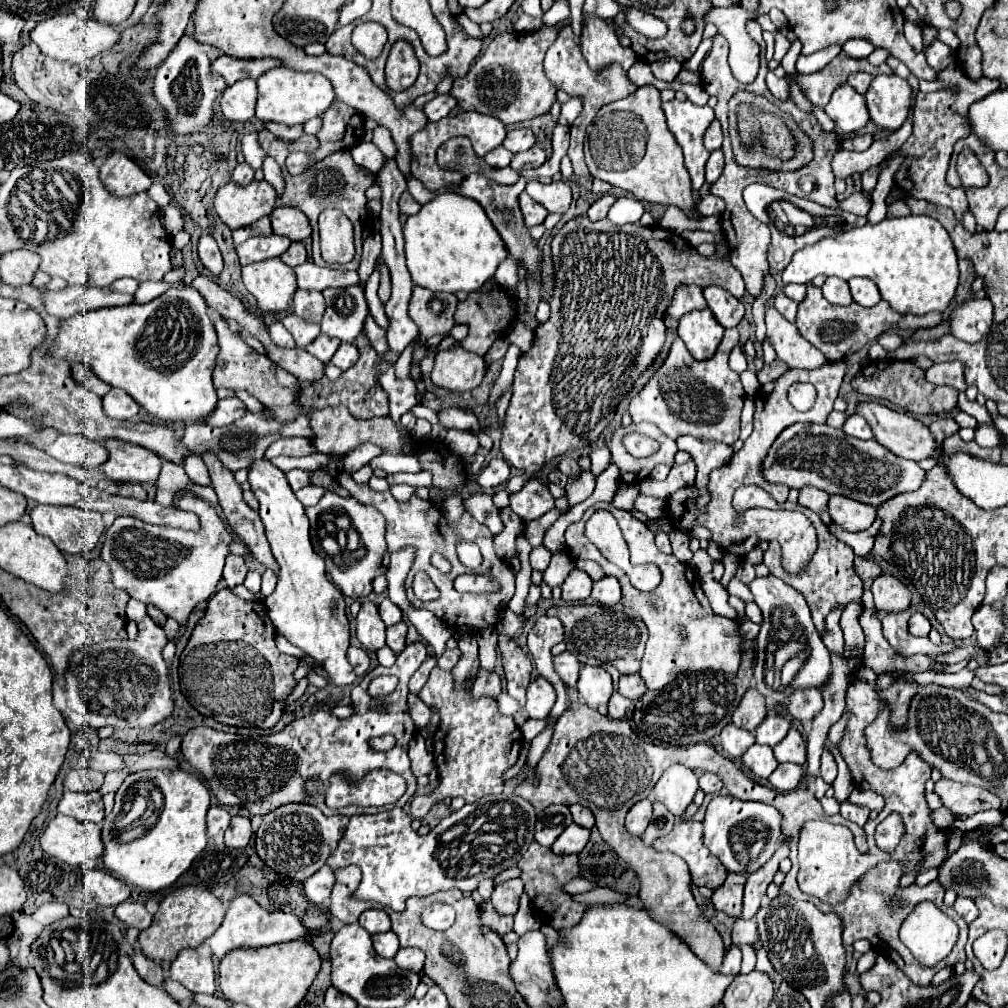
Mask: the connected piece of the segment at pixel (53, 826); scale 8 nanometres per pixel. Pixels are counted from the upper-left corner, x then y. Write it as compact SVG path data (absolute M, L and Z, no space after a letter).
M57 814L41 836L41 848L72 867L83 867L83 872L94 869L95 861L103 854L101 826L75 822Z

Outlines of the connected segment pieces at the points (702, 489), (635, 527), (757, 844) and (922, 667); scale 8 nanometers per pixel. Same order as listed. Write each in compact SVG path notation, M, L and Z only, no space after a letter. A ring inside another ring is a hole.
M679 436L677 446L679 450L687 452L697 466L697 480L695 480L695 486L699 492L697 506L703 510L710 498L709 493L706 493L707 476L711 470L727 466L727 462L731 462L733 448L731 446L705 446L705 440L699 440L693 436Z
M597 502L595 506L591 506L583 514L583 518L579 522L573 522L567 528L565 540L567 540L567 546L569 546L569 556L573 560L595 560L597 564L601 564L601 568L605 570L607 576L615 576L619 580L621 590L623 590L621 604L639 612L641 620L647 624L649 640L647 640L647 648L645 648L645 656L643 656L639 674L645 680L649 690L661 690L669 682L673 682L679 674L691 672L691 670L699 670L699 672L721 670L721 672L727 672L727 674L735 674L735 670L739 668L739 662L741 662L741 654L739 654L741 638L737 636L739 624L729 620L729 618L717 616L711 610L709 600L701 590L699 576L691 568L681 564L675 556L665 556L663 552L659 552L659 548L655 546L655 536L651 534L651 530L643 522L635 520L625 510L613 508L609 502ZM599 508L613 510L613 516L617 518L617 522L621 526L621 532L623 532L623 538L629 546L633 564L655 564L655 566L659 566L663 578L661 578L661 584L653 592L635 590L629 584L629 578L623 574L623 570L615 568L615 564L611 564L607 558L603 558L599 548L593 542L589 542L589 538L583 534L583 524ZM679 626L687 628L687 642L685 644L679 638Z
M715 796L703 820L703 844L717 856L729 872L751 874L759 870L777 850L781 834L781 814L773 806L763 806L761 802L743 802L737 798Z
M869 588L863 590L863 604L865 604L865 612L859 618L859 622L863 626L863 632L865 632L863 664L871 666L877 674L881 674L885 670L906 670L917 673L946 667L945 664L935 663L922 654L907 657L891 650L889 642L885 640L885 636L881 632L881 618L875 612L873 596L871 596Z

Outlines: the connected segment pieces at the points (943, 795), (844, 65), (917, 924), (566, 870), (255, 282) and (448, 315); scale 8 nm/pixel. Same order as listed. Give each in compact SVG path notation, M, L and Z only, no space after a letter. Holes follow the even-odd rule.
M941 778L939 782L935 782L935 794L941 798L943 806L949 808L951 814L959 820L969 818L983 810L1001 806L1001 800L995 794L979 786L967 786L947 778Z
M841 52L833 62L829 62L823 70L807 74L807 76L797 76L797 82L801 86L801 90L805 92L805 96L817 104L817 106L825 106L833 94L835 88L839 88L841 84L845 84L849 74L855 72L867 72L871 76L877 74L893 74L893 70L887 64L881 66L873 66L869 64L869 60L857 60L847 56L845 52Z
M921 902L901 926L901 942L923 966L941 962L957 942L957 924L931 902Z
M533 842L527 848L527 852L523 854L523 858L519 860L519 866L523 870L521 880L525 884L525 894L537 906L537 910L555 910L551 914L551 918L549 918L551 926L559 926L561 930L567 930L567 928L575 926L581 920L581 916L583 916L587 906L571 900L571 896L561 890L561 886L565 882L569 882L571 878L575 878L577 872L579 872L577 856L557 856L557 854L553 854L551 848L543 848L537 842Z
M269 258L263 262L241 266L245 288L257 298L257 304L265 312L283 312L295 290L295 272L285 266L281 258Z
M419 286L413 288L409 314L417 322L417 326L423 330L421 338L431 338L435 334L447 336L451 326L455 326L455 320L453 320L455 308L457 308L457 298L453 294L435 294ZM437 302L441 302L441 310L433 306Z

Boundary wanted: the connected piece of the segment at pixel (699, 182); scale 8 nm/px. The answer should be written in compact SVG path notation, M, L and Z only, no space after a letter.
M673 98L669 102L663 102L663 110L671 134L683 148L685 166L691 174L693 190L699 190L705 182L705 162L709 158L709 152L703 146L703 134L711 120L715 120L713 108L695 106L689 100L679 102L677 98Z

